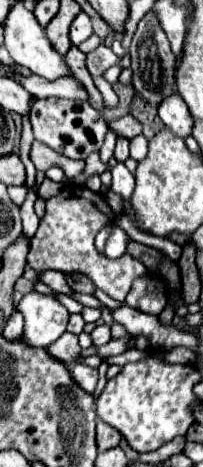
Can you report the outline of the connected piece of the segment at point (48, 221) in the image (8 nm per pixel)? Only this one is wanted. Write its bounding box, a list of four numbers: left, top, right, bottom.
[28,182,148,302]

